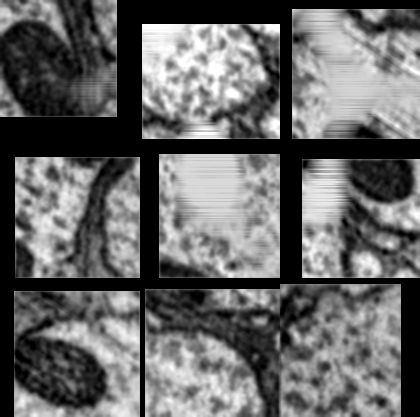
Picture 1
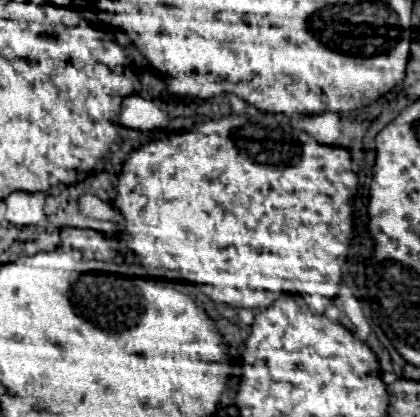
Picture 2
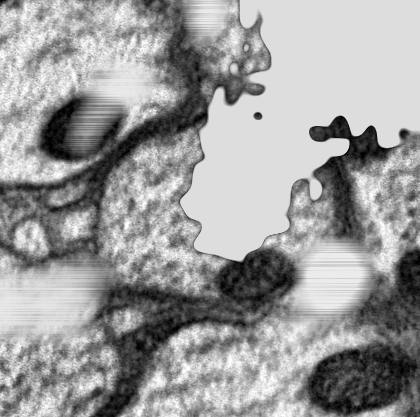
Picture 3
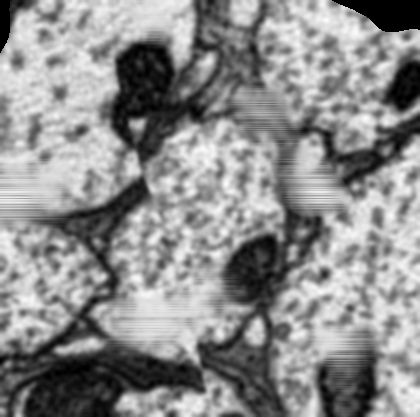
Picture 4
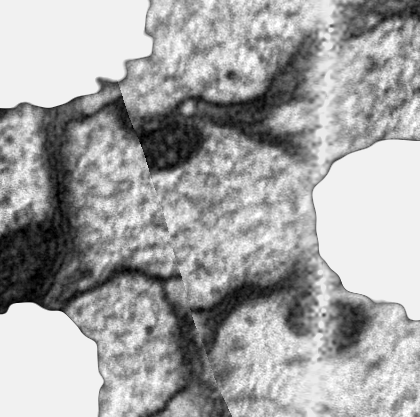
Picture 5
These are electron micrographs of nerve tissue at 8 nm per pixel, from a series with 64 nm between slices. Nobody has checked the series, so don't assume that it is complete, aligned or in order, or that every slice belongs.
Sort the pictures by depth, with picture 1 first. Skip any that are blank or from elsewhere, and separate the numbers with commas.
1, 3, 5, 2, 4

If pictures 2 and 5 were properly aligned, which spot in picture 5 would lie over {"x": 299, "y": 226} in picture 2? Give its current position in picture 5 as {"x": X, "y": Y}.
{"x": 114, "y": 198}

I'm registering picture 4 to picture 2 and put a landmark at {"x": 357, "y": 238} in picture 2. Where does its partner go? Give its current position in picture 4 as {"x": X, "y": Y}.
{"x": 153, "y": 360}

